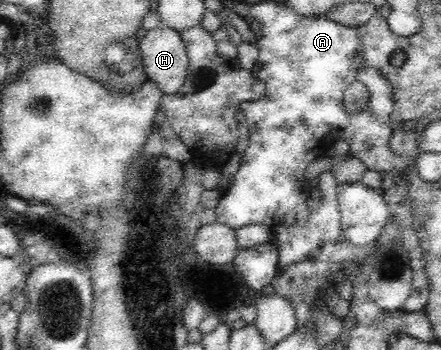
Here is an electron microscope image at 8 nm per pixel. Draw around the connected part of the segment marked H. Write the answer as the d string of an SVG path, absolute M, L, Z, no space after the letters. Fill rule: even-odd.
M163 25L147 30L147 34L140 40L138 51L148 79L159 85L164 94L172 94L181 89L186 78L188 57L184 41L178 31Z

